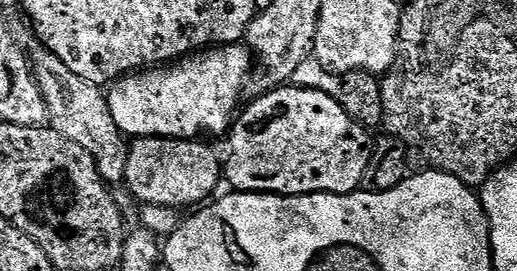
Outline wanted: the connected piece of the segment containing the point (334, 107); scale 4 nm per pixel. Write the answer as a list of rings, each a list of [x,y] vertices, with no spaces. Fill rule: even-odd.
[[[287,85],[274,91],[268,92],[255,99],[255,107],[246,110],[235,123],[232,131],[229,133],[226,142],[224,142],[220,151],[223,154],[222,175],[228,178],[229,188],[235,189],[240,193],[263,193],[265,195],[278,195],[287,197],[289,195],[350,195],[354,191],[361,190],[363,181],[370,171],[370,164],[373,162],[372,151],[368,148],[369,132],[361,127],[355,119],[348,116],[344,106],[341,105],[339,98],[325,95],[323,91],[307,91],[305,87],[297,87],[295,85]]]

